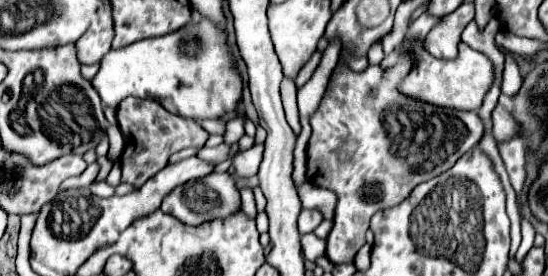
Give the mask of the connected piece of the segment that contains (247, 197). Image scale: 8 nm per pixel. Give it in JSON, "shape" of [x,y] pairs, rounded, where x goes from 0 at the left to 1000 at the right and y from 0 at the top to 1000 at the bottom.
{"shape":[[[442,685],[442,692],[438,692],[438,714],[442,714],[442,757],[449,757],[453,779],[467,786],[467,736],[464,736],[460,685]]]}

